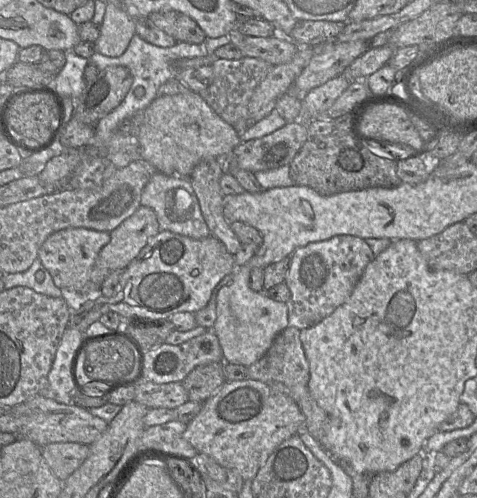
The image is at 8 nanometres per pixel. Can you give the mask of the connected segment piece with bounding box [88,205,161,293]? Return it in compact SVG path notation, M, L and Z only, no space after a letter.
M141 205L130 217L109 232L110 241L99 252L91 271L88 293L100 293L100 287L106 277L115 270L125 269L148 241L160 231L161 229L154 210Z

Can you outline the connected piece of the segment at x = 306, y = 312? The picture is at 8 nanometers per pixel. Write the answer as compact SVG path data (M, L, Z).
M337 235L297 248L290 256L290 267L285 278L291 292L286 302L288 326L302 330L332 314L349 299L365 268L374 258L366 241L353 235Z

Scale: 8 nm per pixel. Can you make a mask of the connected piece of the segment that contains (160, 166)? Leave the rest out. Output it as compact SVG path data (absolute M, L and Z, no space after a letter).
M198 92L156 97L145 109L137 136L140 158L165 175L190 178L195 166L207 158L224 159L241 143L237 131L225 122Z

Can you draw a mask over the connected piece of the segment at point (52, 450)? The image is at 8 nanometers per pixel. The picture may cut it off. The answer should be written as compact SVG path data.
M54 442L41 448L41 454L53 474L62 482L88 457L88 445L74 442Z

